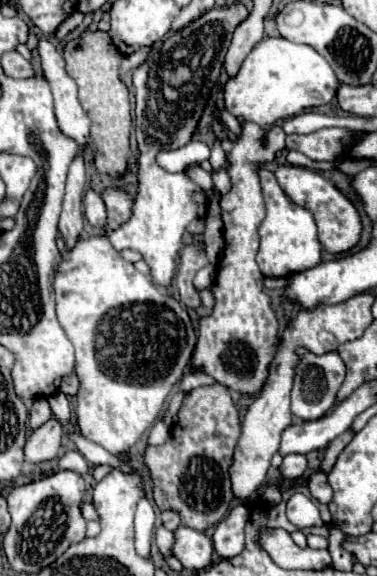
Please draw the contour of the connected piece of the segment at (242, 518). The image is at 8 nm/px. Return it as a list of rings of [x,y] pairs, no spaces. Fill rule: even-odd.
[[[238,505],[230,511],[226,519],[222,519],[212,535],[214,551],[222,557],[236,557],[244,549],[244,527],[250,519],[250,509],[246,505]]]

